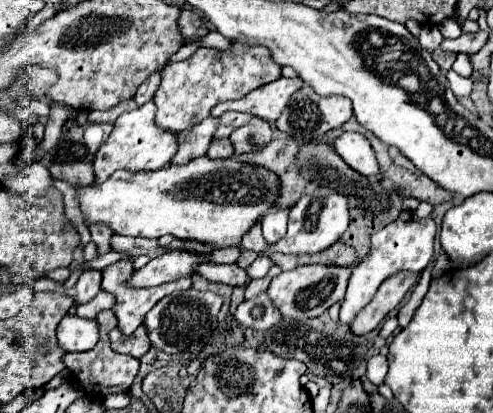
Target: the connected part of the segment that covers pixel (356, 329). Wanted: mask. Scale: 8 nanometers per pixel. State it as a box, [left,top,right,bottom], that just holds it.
[349,274,419,336]

